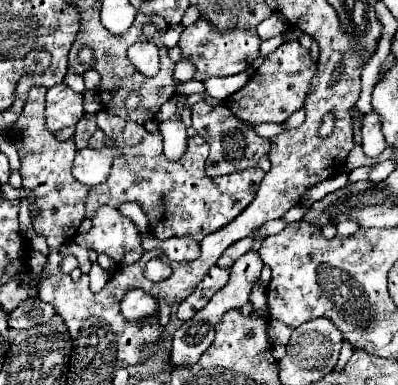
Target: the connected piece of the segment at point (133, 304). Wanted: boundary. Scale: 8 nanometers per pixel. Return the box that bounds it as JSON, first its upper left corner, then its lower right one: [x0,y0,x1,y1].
[121,288,157,322]

